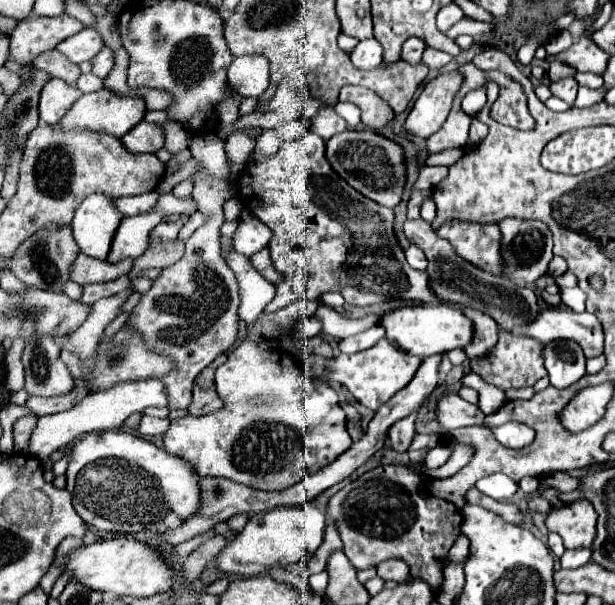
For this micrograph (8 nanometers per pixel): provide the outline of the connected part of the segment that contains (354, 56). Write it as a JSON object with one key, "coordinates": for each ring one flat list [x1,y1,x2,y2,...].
{"coordinates":[[371,38,371,40,361,40,353,50,351,50,351,62,359,70,373,70,383,62,383,50,381,44]]}

